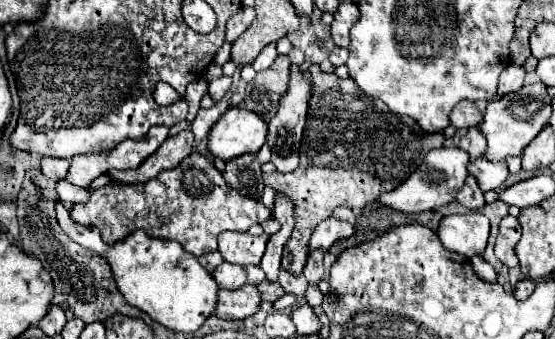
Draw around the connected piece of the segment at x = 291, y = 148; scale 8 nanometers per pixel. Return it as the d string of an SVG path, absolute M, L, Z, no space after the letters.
M299 65L291 67L291 81L289 81L289 91L279 103L277 115L269 123L267 131L267 143L271 147L271 159L277 167L277 171L287 173L295 171L299 167L299 149L301 149L301 137L303 137L303 127L307 119L307 99L311 97L311 83L309 79L299 79Z

